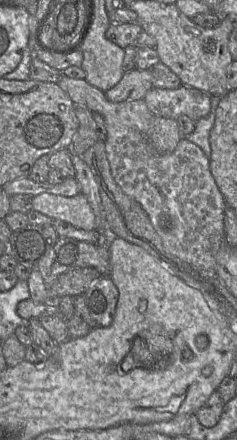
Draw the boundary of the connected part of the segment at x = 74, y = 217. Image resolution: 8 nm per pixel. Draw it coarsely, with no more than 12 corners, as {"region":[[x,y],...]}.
{"region":[[41,193],[32,210],[79,229],[96,230],[86,197]]}

